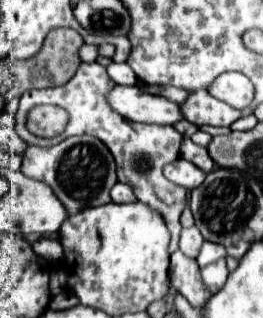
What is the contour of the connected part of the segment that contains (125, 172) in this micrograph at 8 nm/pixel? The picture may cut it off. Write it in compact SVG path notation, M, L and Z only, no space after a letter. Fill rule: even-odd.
M82 63L76 71L76 75L62 87L48 87L48 89L30 89L22 95L20 99L20 109L16 111L16 133L28 143L28 145L40 145L40 147L50 147L56 145L60 141L64 141L66 137L72 135L82 135L88 133L92 137L102 139L102 143L106 143L106 147L110 149L110 153L116 159L116 167L118 167L118 181L126 183L132 187L134 195L138 197L138 201L142 201L148 207L154 207L156 213L160 213L164 217L164 223L172 235L172 241L168 245L168 253L178 249L178 237L180 237L180 213L186 205L186 189L164 179L162 175L162 167L174 159L178 159L178 147L182 141L182 135L172 127L172 125L148 125L148 123L134 123L128 121L120 115L116 115L110 105L106 103L104 95L114 87L114 83L110 81L106 67L94 63ZM34 105L58 105L62 109L66 109L68 113L68 123L64 133L60 133L54 139L42 139L36 137L32 133L26 131L24 123L26 123L26 115L28 109Z

